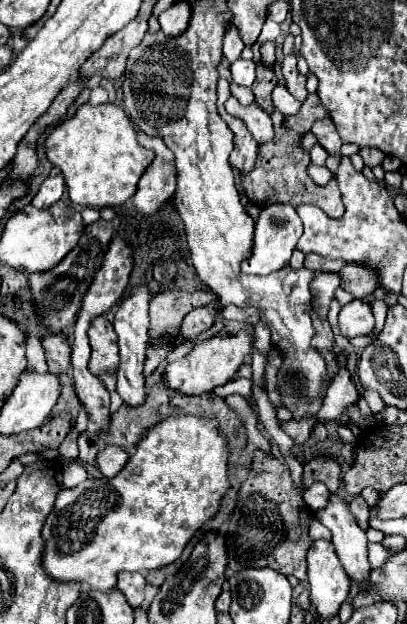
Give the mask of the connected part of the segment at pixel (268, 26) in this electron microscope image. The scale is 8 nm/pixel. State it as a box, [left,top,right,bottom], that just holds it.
[258,20,280,44]

